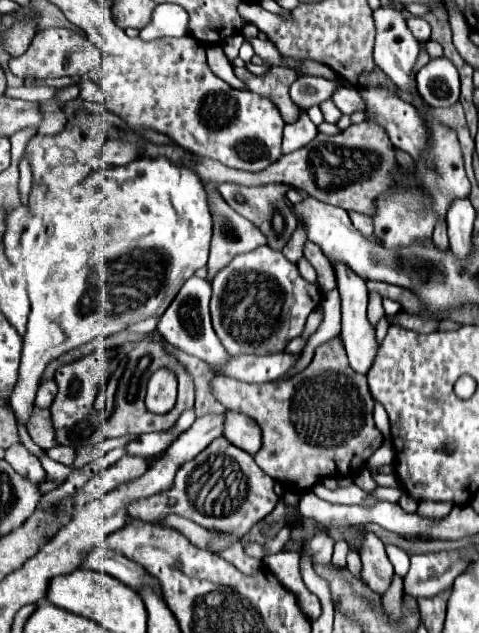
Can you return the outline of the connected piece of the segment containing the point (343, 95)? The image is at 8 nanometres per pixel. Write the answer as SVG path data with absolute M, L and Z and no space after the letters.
M347 86L335 88L331 100L341 108L343 114L353 114L353 112L357 112L357 110L365 110L359 92L353 92L353 90L347 88Z

